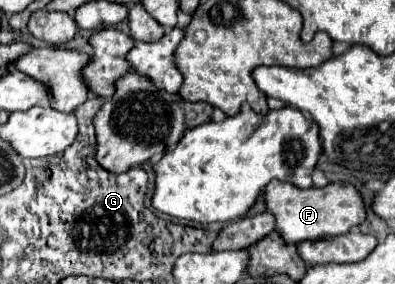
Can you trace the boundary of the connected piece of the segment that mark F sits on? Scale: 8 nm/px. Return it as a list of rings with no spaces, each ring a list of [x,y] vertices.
[[[273,180],[265,190],[267,208],[277,218],[277,232],[289,244],[299,244],[303,240],[319,240],[329,236],[341,236],[355,230],[367,218],[367,206],[361,198],[361,192],[353,184],[331,182],[325,188],[307,188],[301,190],[291,182]]]

